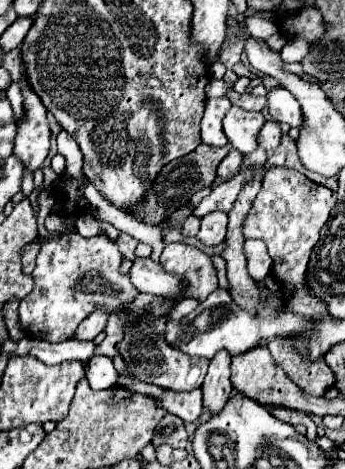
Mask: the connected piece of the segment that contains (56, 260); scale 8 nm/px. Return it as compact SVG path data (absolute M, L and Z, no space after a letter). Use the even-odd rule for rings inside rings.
M104 235L98 237L56 237L40 247L36 269L32 273L34 289L20 301L20 325L22 331L40 341L60 343L76 337L76 329L82 323L82 317L98 309L100 305L108 305L108 309L116 309L116 305L124 305L124 301L132 301L132 293L138 293L128 275L118 271L122 253L116 243Z

